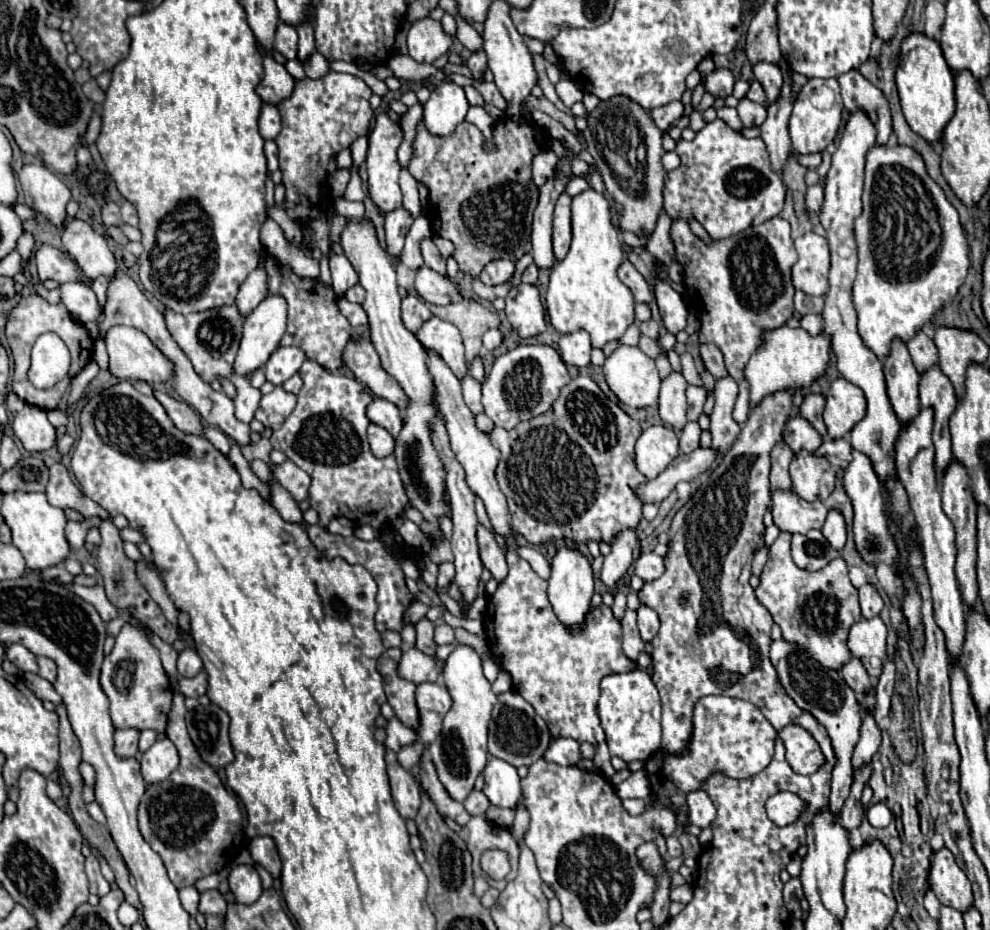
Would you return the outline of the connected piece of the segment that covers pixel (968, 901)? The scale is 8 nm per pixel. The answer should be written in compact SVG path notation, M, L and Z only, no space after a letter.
M942 848L934 854L928 884L940 904L956 908L960 912L968 912L974 906L974 896L970 888L970 880L958 868L952 852Z

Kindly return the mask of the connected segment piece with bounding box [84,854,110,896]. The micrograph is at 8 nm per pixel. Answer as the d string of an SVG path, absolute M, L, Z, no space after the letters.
M90 854L84 862L84 868L86 868L86 874L88 874L88 880L90 880L90 892L92 894L98 894L98 896L104 896L110 892L110 884L104 880L102 872L100 872L100 866L98 866L98 858L94 854Z

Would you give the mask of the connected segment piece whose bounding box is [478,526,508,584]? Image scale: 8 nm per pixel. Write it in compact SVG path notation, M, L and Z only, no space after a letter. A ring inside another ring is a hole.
M478 526L478 546L480 546L480 558L482 558L484 568L488 568L492 578L500 584L506 578L506 574L508 574L506 558L498 550L492 532L488 532L484 526Z

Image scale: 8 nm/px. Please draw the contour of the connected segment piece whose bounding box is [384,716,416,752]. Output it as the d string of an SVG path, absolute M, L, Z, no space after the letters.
M394 716L388 720L386 724L386 746L394 752L400 750L400 746L406 746L406 744L412 744L416 740L416 732L412 732L410 728L404 728L402 722Z

